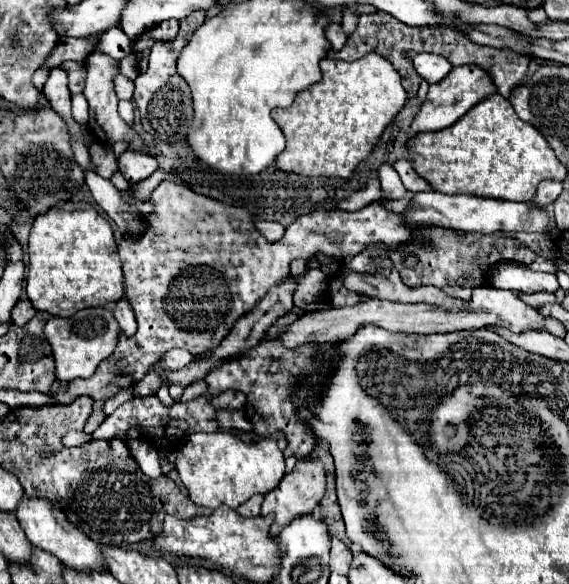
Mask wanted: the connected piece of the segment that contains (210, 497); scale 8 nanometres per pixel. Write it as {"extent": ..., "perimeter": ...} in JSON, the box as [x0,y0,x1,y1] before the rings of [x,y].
{"extent":[176,431,286,509],"perimeter":[[[214,431],[192,433],[184,441],[176,453],[176,471],[196,505],[210,509],[228,505],[230,509],[236,509],[258,493],[270,493],[280,483],[286,469],[276,439],[262,439],[248,445],[230,431]]]}

